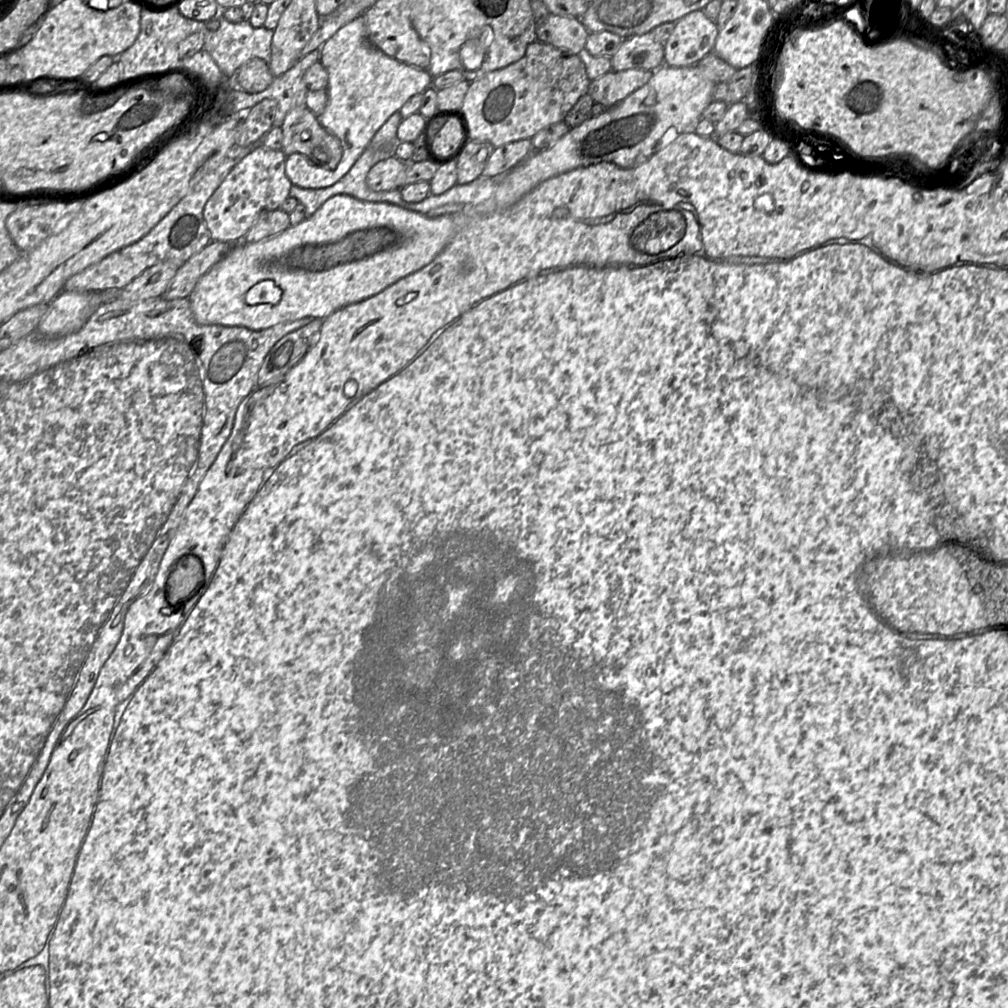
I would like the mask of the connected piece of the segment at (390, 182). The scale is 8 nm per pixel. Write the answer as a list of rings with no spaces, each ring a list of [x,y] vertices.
[[[389,157],[376,163],[368,172],[366,183],[373,191],[391,191],[402,188],[406,163]]]

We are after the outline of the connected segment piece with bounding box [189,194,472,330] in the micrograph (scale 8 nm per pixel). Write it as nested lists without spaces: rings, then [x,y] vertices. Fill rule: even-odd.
[[[335,195],[311,217],[278,235],[258,242],[235,243],[230,252],[197,282],[189,296],[192,315],[201,325],[243,326],[255,330],[298,318],[325,319],[333,312],[376,295],[428,265],[457,231],[471,220],[472,217],[460,215],[430,218],[389,203]]]

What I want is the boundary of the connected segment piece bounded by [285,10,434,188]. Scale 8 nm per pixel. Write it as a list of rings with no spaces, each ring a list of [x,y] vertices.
[[[367,10],[363,14],[356,17],[352,22],[350,22],[344,29],[342,29],[339,34],[333,39],[329,45],[329,57],[331,62],[335,67],[335,85],[326,86],[323,88],[329,88],[330,102],[326,107],[325,111],[320,115],[319,119],[321,124],[334,136],[338,138],[342,147],[342,158],[334,170],[330,170],[325,165],[315,163],[311,158],[301,153],[293,153],[287,157],[286,160],[286,175],[292,182],[292,185],[297,185],[302,188],[326,188],[334,185],[341,178],[343,178],[358,158],[363,154],[363,152],[369,147],[373,137],[378,132],[378,130],[383,126],[383,124],[389,119],[391,115],[395,112],[399,112],[402,106],[414,95],[423,93],[426,89],[432,86],[434,77],[431,75],[428,69],[416,68],[410,64],[397,60],[394,57],[389,56],[382,49],[375,45],[375,25],[373,25],[373,10]]]

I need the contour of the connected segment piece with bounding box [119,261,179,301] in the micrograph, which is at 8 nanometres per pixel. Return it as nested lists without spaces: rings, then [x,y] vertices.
[[[167,261],[147,268],[121,289],[119,299],[142,301],[162,296],[178,269],[176,265]]]

